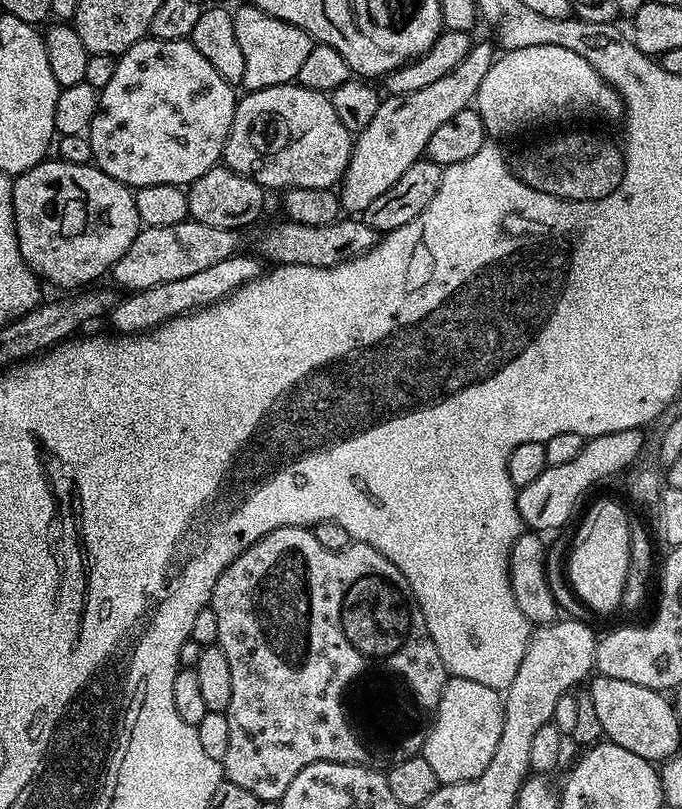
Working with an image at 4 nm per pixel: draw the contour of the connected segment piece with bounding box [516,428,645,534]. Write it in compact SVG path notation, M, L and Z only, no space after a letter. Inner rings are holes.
M631 428L591 437L578 458L566 462L566 466L545 468L542 474L538 474L538 478L534 478L534 482L530 482L530 486L516 492L516 509L524 521L525 529L548 534L551 528L562 527L571 518L580 496L586 495L599 480L618 475L623 468L630 467L639 458L644 448L644 434L641 429Z

